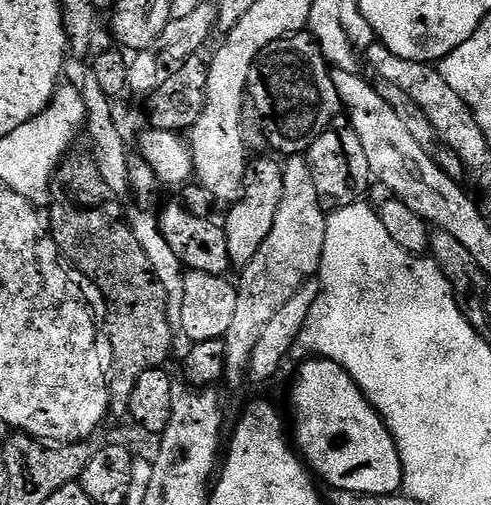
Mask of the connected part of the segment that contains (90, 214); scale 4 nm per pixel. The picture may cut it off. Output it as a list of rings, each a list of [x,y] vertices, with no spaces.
[[[73,151],[68,154],[61,161],[58,169],[53,174],[51,183],[51,204],[50,211],[52,210],[52,220],[50,216],[50,231],[54,242],[60,248],[60,255],[68,261],[72,267],[85,276],[89,282],[94,286],[98,286],[98,290],[104,295],[104,307],[106,309],[106,335],[108,344],[112,348],[112,362],[110,365],[110,375],[108,378],[108,394],[110,397],[110,412],[113,417],[128,416],[128,407],[130,406],[130,394],[134,394],[134,382],[138,382],[138,378],[142,378],[142,374],[146,374],[146,370],[154,370],[155,368],[164,368],[167,365],[168,355],[172,352],[172,328],[174,332],[174,324],[168,321],[168,307],[170,301],[164,291],[164,284],[158,282],[158,278],[154,274],[154,270],[150,266],[150,258],[146,258],[146,254],[142,251],[142,246],[138,246],[138,238],[134,238],[132,227],[129,226],[126,219],[126,208],[123,208],[121,201],[113,196],[108,191],[106,182],[102,182],[102,174],[98,174],[98,166],[92,161],[91,155],[87,151],[77,152]]]

